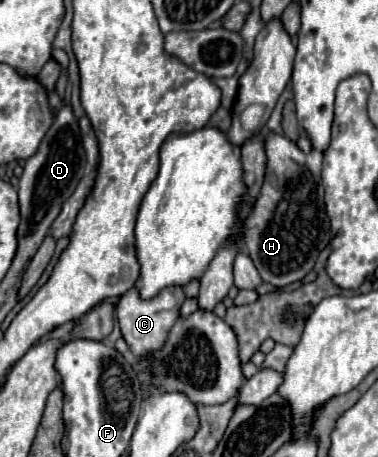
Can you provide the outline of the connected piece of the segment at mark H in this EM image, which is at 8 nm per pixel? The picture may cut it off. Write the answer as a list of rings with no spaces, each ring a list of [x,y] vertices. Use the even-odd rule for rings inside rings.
[[[272,130],[264,136],[264,150],[268,156],[266,176],[260,196],[246,220],[244,248],[254,260],[264,282],[274,286],[288,286],[300,282],[314,266],[316,256],[330,242],[330,222],[324,208],[322,186],[322,154],[304,154],[292,140]]]

